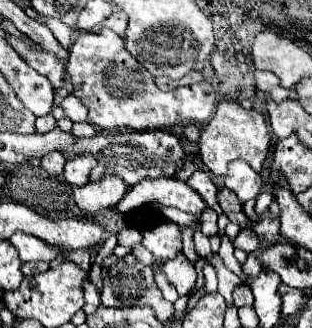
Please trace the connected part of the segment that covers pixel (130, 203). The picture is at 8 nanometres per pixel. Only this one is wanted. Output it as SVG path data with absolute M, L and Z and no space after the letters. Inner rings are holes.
M144 179L128 189L128 193L114 207L116 213L130 213L140 207L152 207L152 203L160 207L176 207L186 213L200 215L206 209L206 203L200 195L188 187L180 179Z

